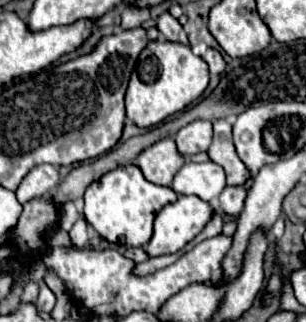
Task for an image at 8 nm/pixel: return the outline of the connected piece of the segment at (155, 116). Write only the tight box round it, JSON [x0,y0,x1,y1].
[125,40,209,128]

